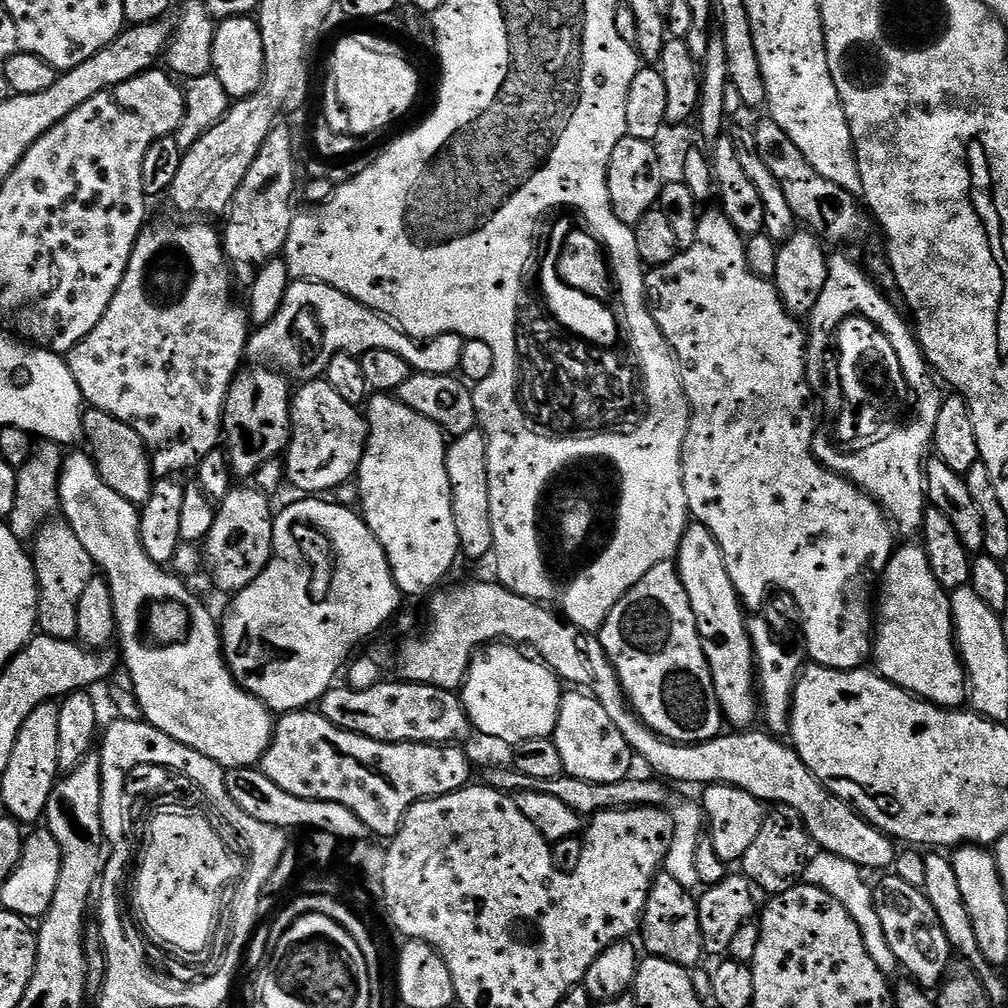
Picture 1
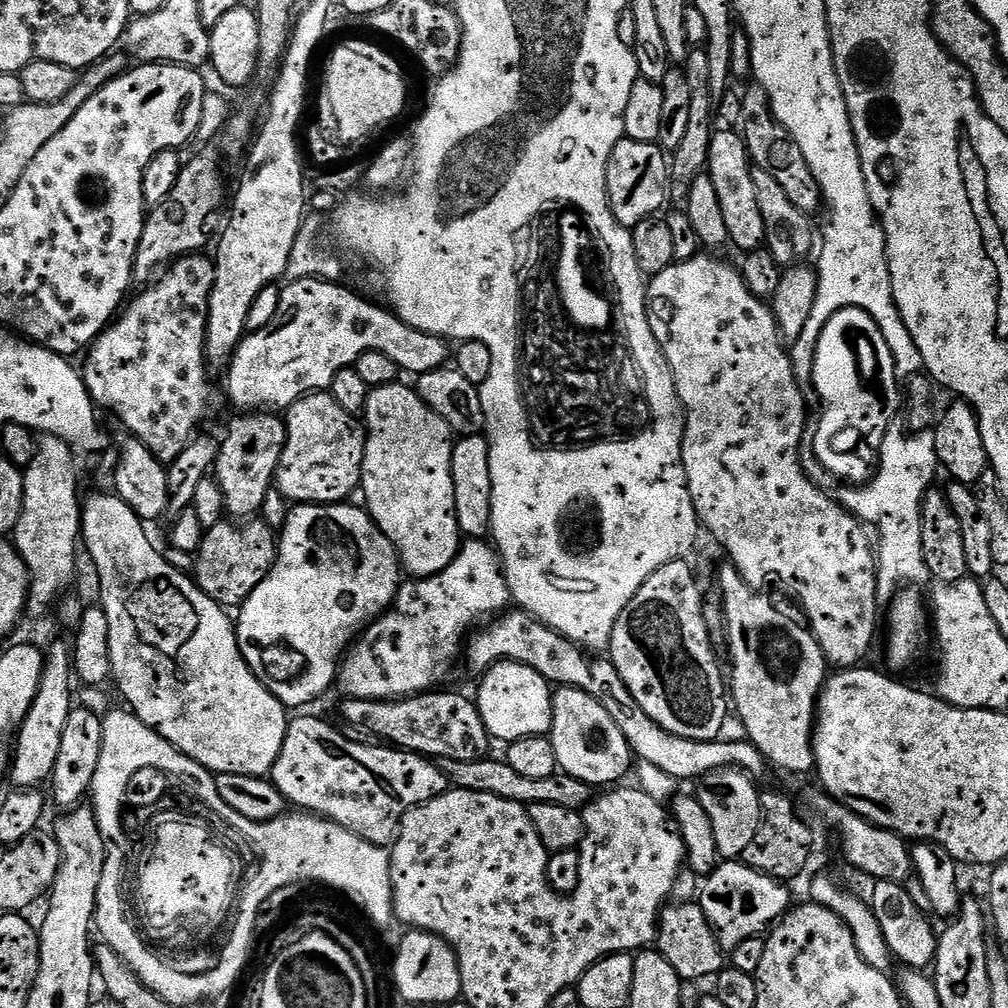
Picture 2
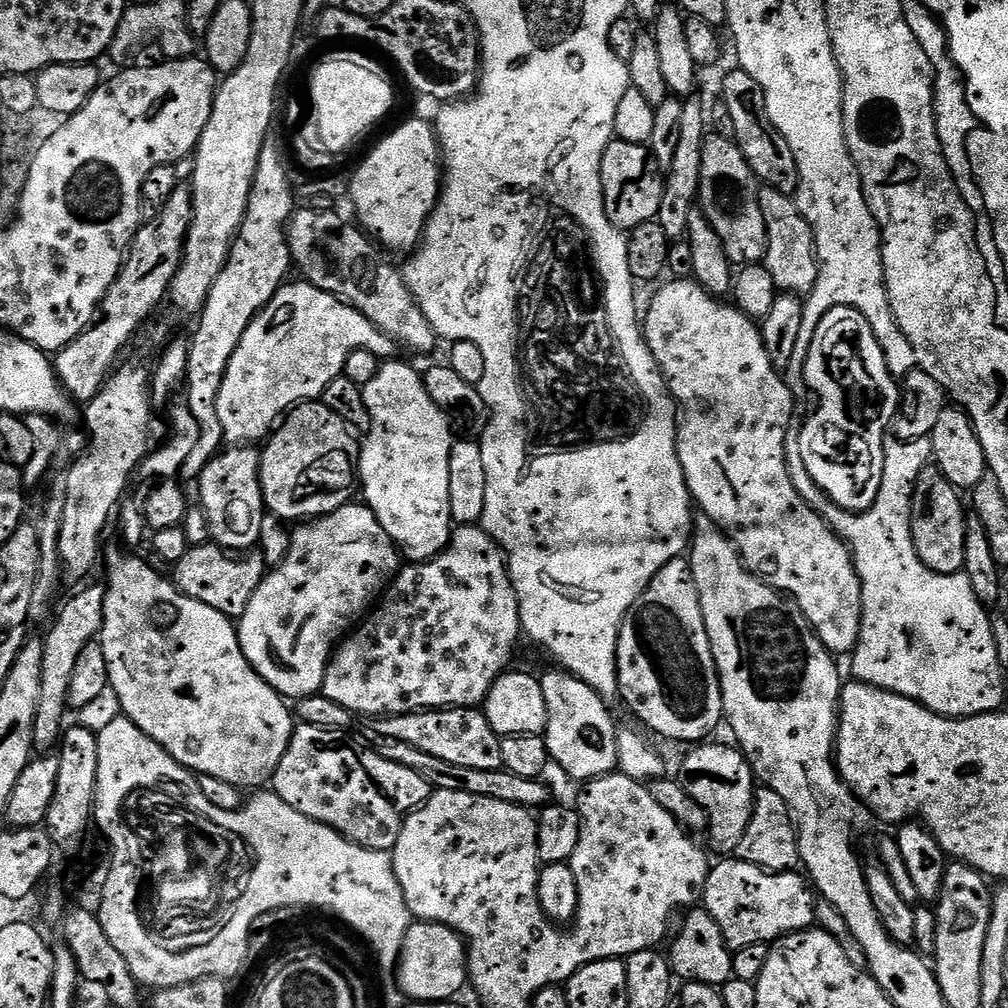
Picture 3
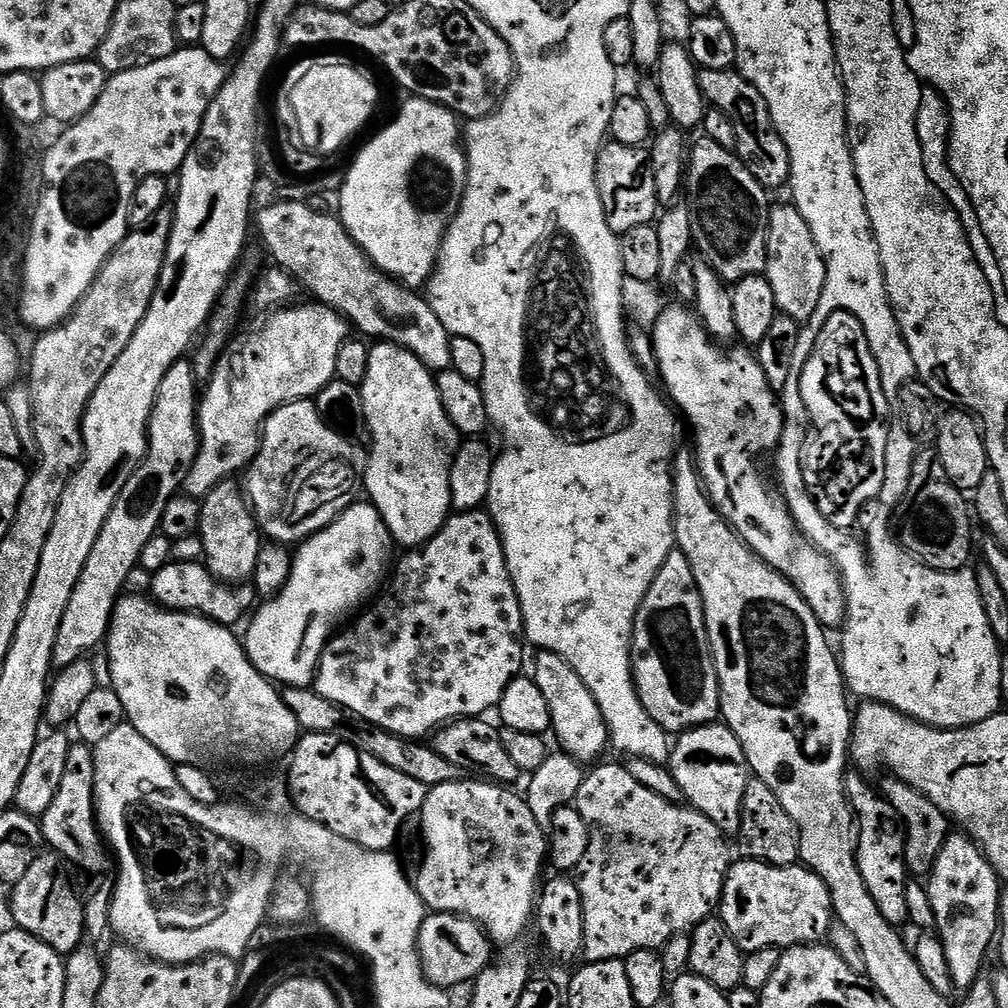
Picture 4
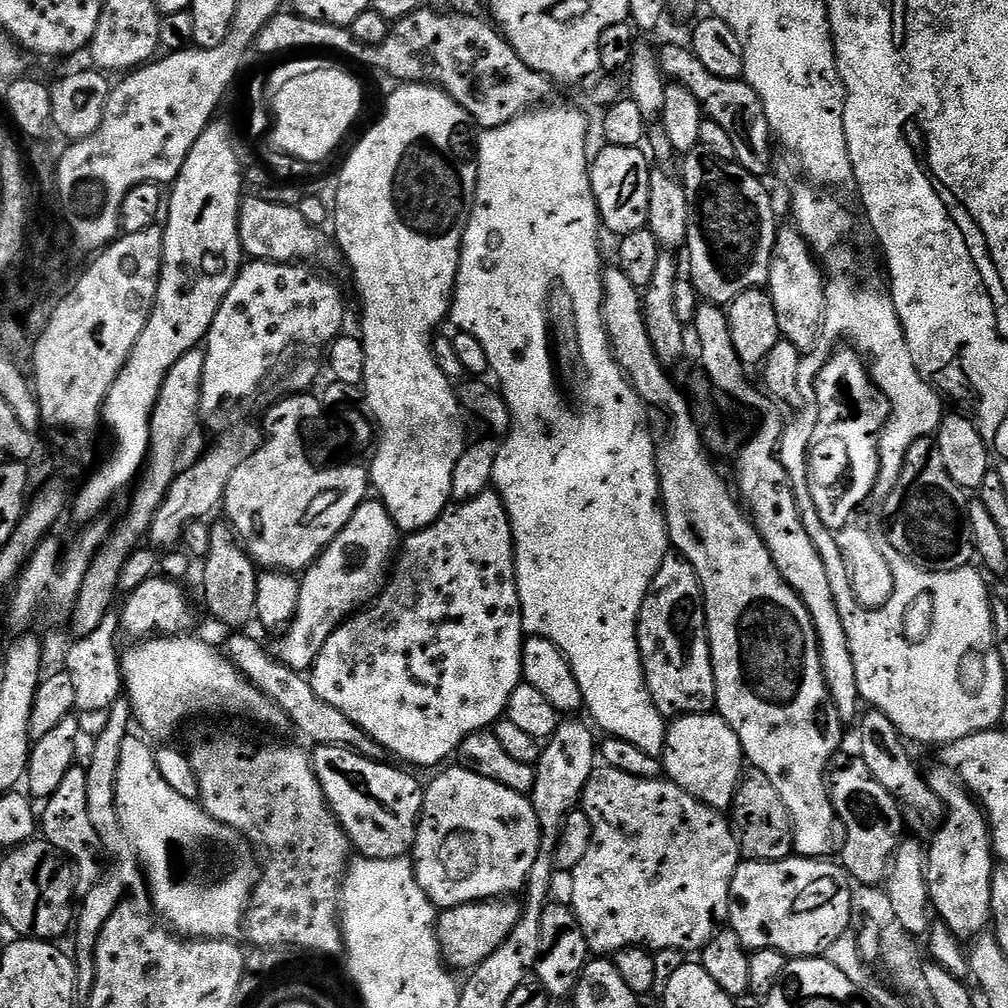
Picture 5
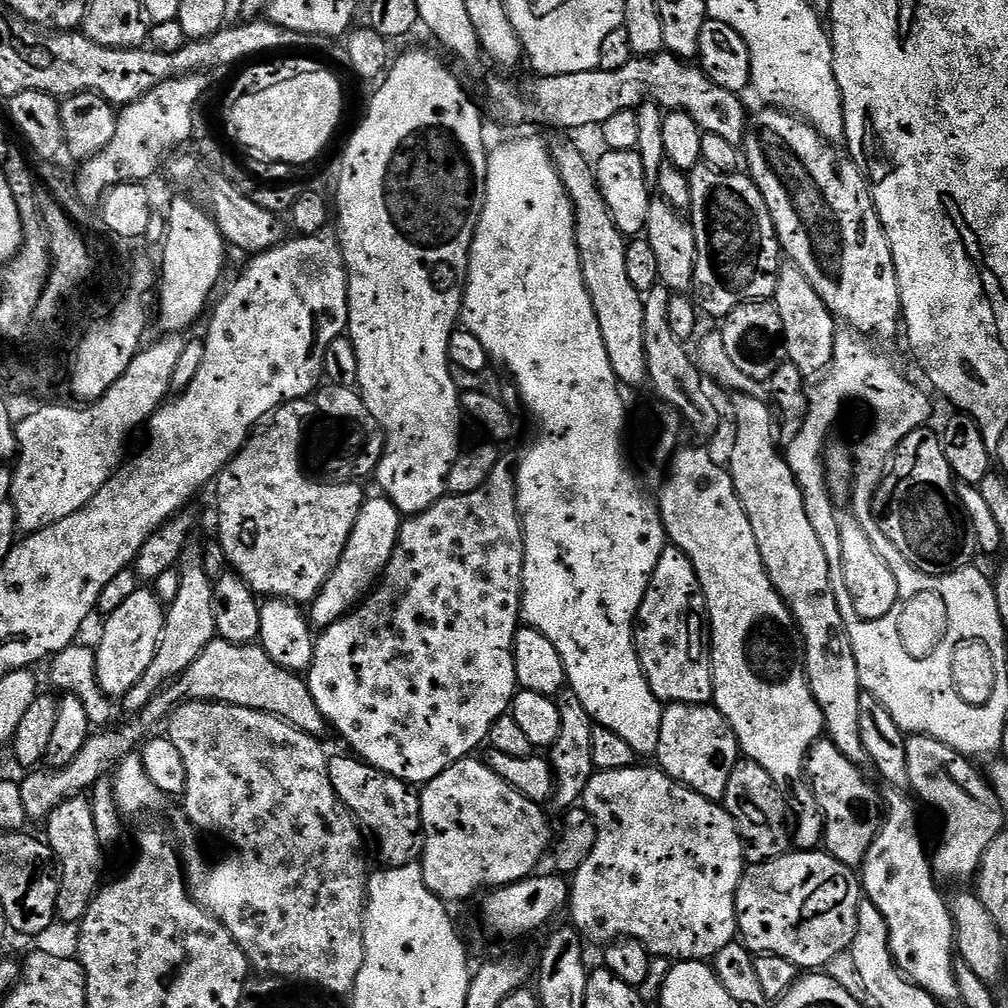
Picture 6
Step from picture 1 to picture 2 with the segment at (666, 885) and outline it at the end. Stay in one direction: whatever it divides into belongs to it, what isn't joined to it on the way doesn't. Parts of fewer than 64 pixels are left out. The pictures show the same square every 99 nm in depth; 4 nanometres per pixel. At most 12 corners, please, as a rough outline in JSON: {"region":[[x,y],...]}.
{"region":[[696,902],[660,909],[654,948],[681,981],[726,966]]}

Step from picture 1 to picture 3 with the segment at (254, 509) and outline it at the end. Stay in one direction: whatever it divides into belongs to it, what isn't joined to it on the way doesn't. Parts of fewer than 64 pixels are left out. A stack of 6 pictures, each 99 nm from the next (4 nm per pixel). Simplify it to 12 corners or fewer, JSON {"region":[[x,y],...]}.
{"region":[[209,542],[174,566],[176,587],[243,616],[263,582],[259,554]]}

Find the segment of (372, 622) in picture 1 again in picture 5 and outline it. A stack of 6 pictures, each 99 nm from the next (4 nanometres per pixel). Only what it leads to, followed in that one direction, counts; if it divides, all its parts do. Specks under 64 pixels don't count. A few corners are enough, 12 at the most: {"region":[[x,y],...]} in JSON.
{"region":[[365,500],[303,573],[276,659],[307,673],[384,591],[396,523]]}

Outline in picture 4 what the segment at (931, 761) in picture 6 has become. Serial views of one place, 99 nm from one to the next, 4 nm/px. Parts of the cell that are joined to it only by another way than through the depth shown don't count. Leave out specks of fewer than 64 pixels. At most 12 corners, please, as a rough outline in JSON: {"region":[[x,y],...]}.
{"region":[[956,830],[926,877],[957,989],[981,979],[1002,881]]}

